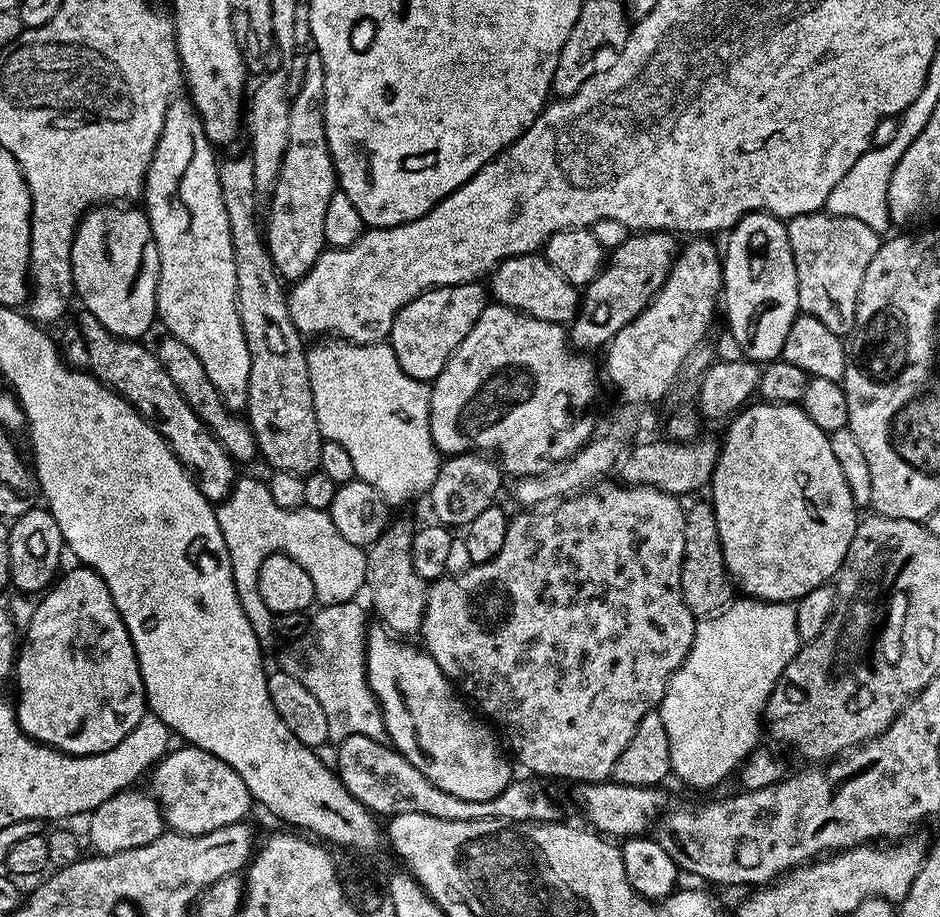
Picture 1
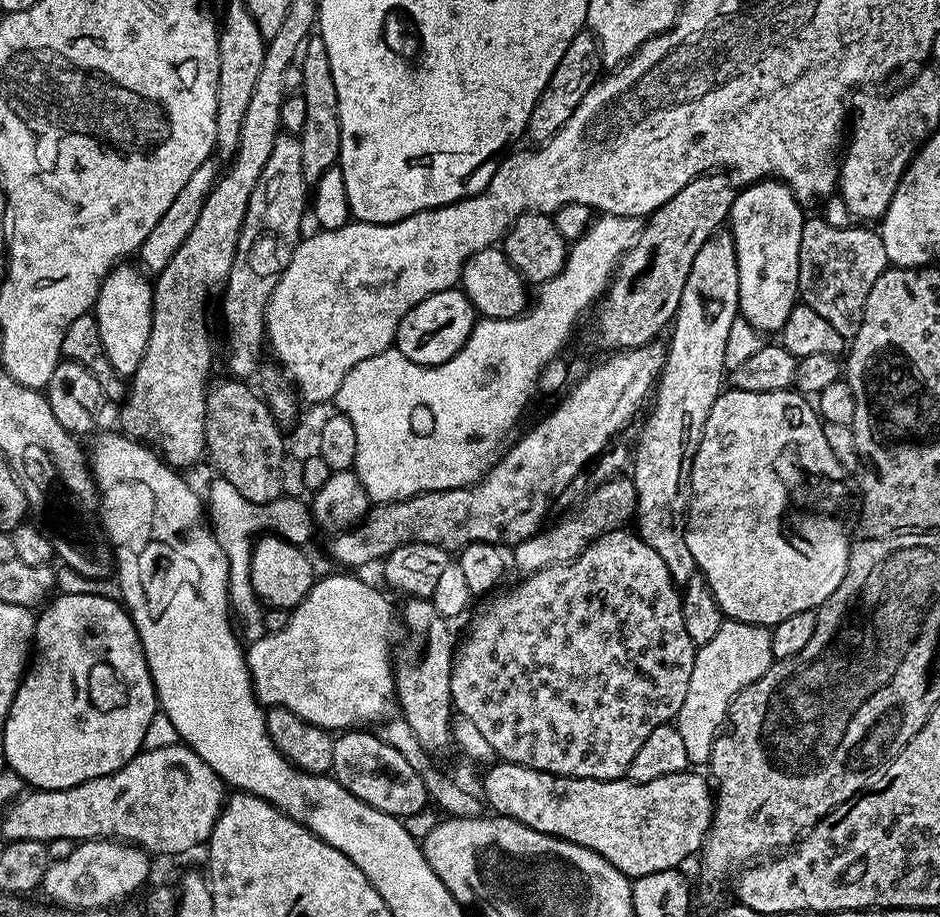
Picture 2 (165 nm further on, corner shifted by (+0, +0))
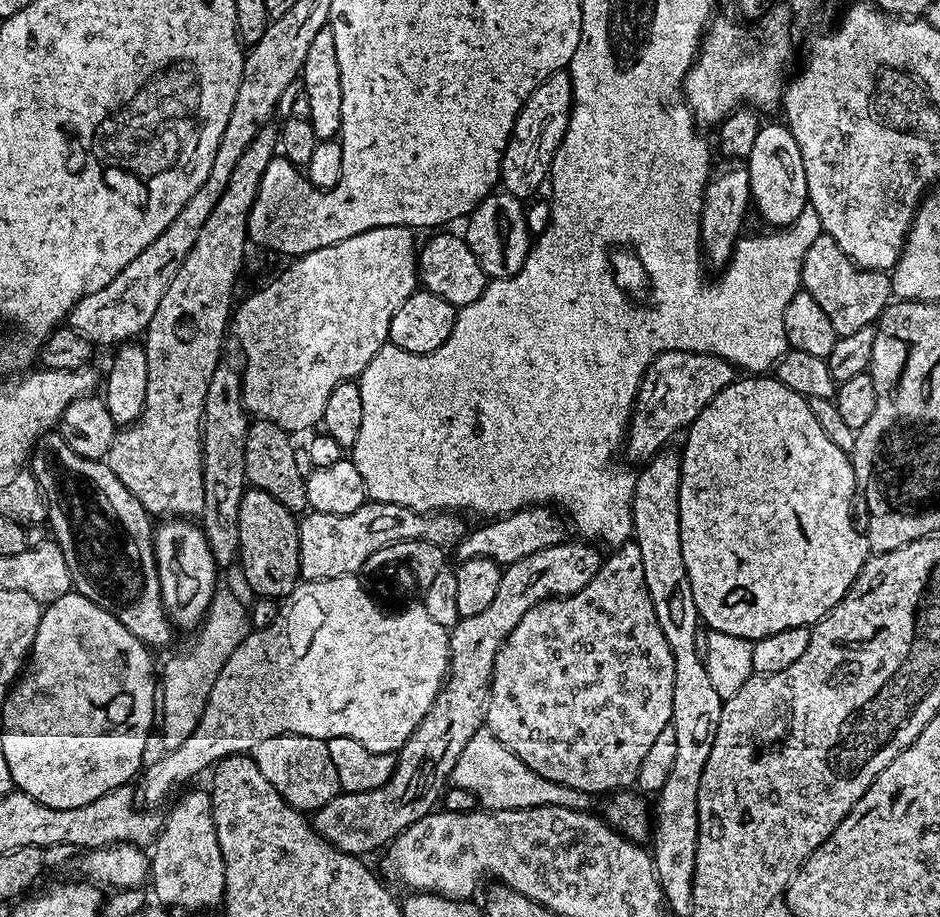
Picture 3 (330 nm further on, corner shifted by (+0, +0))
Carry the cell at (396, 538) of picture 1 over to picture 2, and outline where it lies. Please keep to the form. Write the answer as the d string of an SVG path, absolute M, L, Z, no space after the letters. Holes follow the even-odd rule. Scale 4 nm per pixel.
M408 598L402 608L402 628L408 631L404 645L399 645L392 661L392 679L396 682L395 699L398 701L399 715L410 722L410 730L425 752L444 752L453 743L452 738L452 662L454 640L448 629L449 621L432 605L428 598Z

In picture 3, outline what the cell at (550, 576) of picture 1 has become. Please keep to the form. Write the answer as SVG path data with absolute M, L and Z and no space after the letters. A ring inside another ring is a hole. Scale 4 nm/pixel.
M625 542L613 552L616 553L601 563L594 578L590 578L590 582L582 586L578 594L542 600L538 606L526 610L522 622L514 626L514 630L510 632L494 658L492 689L486 717L486 728L534 774L541 775L550 782L560 783L563 787L572 787L574 790L589 794L597 794L596 792L615 794L621 790L631 789L635 785L636 775L642 766L642 758L646 758L646 753L650 750L650 745L657 740L658 734L662 734L662 730L671 725L674 706L674 654L670 654L666 634L662 634L662 626L658 626L658 614L654 614L654 602L650 602L650 590L646 590L646 570L642 566L642 550L638 550L634 542Z

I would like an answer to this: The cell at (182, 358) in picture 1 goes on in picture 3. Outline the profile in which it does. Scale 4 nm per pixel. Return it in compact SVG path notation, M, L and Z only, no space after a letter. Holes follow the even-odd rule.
M253 419L248 426L244 446L244 478L251 487L278 498L294 514L300 514L308 508L304 476L298 472L294 454L297 445L293 437L282 426L269 420Z

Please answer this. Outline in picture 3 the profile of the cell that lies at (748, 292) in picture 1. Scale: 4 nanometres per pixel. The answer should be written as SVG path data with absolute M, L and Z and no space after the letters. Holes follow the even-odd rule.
M765 123L760 129L754 146L746 157L746 167L750 174L752 204L760 211L760 216L772 226L787 226L796 223L798 214L809 207L806 186L806 166L802 166L802 150L794 142L794 134L783 123Z

